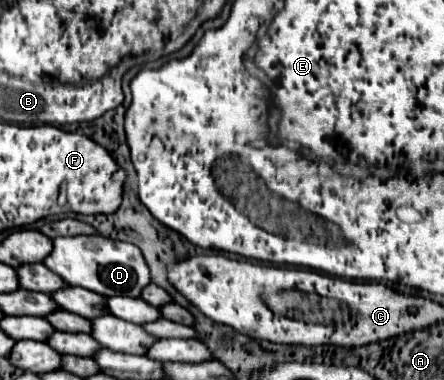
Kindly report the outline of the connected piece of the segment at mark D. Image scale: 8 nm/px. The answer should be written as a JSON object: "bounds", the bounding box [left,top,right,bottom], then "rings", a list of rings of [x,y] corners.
{"bounds":[44,236,150,298],"rings":[[[60,236],[54,238],[54,250],[44,260],[44,264],[62,276],[66,284],[80,286],[102,296],[130,296],[140,298],[140,292],[150,284],[150,270],[140,252],[130,242],[116,242],[116,240],[100,240],[96,250],[86,248],[88,236]]]}

